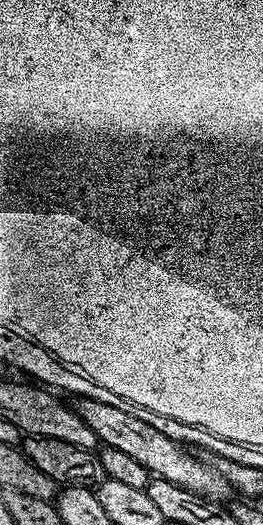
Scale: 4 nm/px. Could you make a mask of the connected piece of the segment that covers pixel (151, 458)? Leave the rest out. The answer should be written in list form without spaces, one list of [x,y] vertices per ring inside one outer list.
[[[78,398],[74,402],[75,412],[98,437],[100,444],[109,448],[122,450],[134,460],[143,465],[150,474],[158,478],[173,481],[178,487],[185,488],[186,491],[201,495],[211,502],[226,502],[228,496],[232,496],[231,486],[221,477],[209,464],[189,455],[186,448],[175,441],[170,441],[165,434],[151,428],[150,424],[138,420],[137,417],[130,416],[129,413],[122,412],[121,409],[102,404],[92,398]]]

